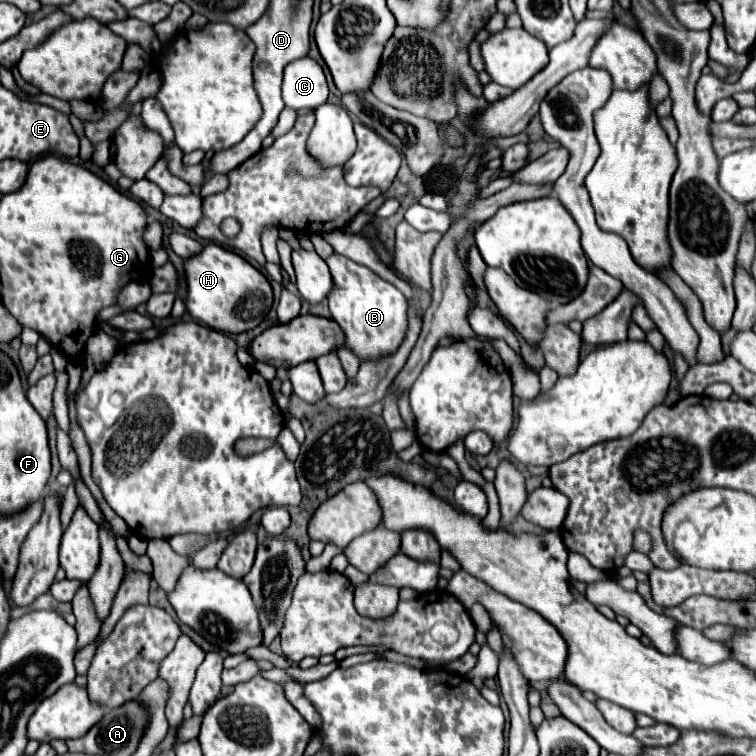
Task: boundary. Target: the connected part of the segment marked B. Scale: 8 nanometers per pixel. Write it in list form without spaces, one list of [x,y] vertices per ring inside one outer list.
[[[332,254],[326,258],[326,264],[334,280],[334,288],[328,294],[328,306],[332,318],[346,334],[346,348],[360,360],[392,354],[392,350],[396,350],[396,346],[404,340],[404,330],[408,328],[406,296],[390,282],[384,282],[370,268],[356,264],[346,256]]]

